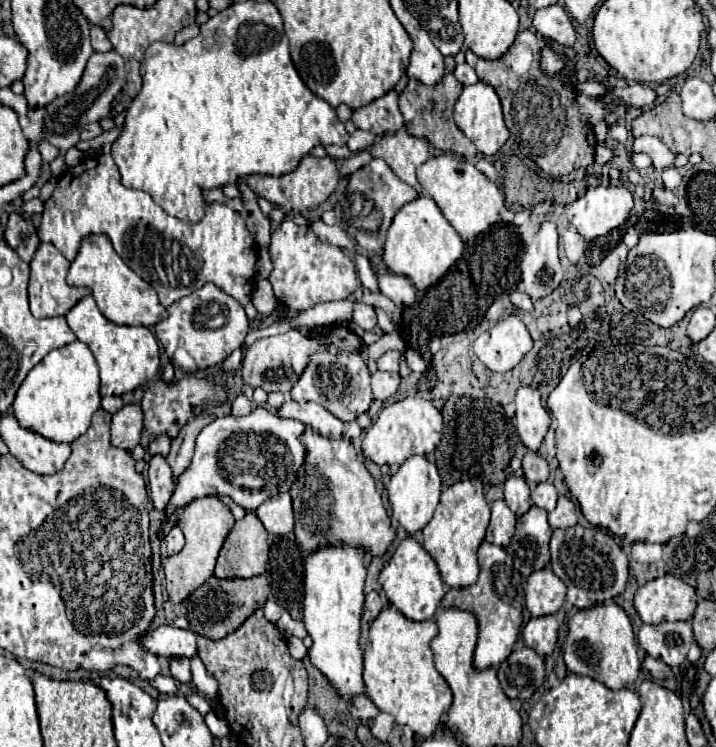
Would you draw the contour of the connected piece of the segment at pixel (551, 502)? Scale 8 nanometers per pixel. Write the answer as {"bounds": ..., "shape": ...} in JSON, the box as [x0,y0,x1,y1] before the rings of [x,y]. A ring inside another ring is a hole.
{"bounds":[532,481,558,511],"shape":[[[544,481],[544,483],[538,483],[536,489],[532,491],[532,501],[534,505],[546,509],[546,511],[552,511],[556,507],[556,499],[558,499],[558,493],[554,489],[554,485],[550,481]]]}

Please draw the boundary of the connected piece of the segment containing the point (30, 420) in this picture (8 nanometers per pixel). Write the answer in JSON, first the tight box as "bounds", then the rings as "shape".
{"bounds":[12,341,100,443],"shape":[[[72,341],[60,349],[50,351],[22,381],[12,403],[14,415],[22,427],[40,433],[56,443],[72,443],[90,427],[90,419],[100,407],[100,375],[98,365],[82,341]]]}

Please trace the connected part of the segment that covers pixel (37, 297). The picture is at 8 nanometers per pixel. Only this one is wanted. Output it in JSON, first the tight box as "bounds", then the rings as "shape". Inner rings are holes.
{"bounds":[28,243,90,319],"shape":[[[42,243],[30,263],[30,283],[28,283],[28,295],[30,295],[30,311],[34,317],[44,319],[44,317],[56,317],[56,315],[66,315],[82,297],[90,295],[86,287],[70,287],[66,283],[66,273],[70,269],[70,261],[62,257],[62,253],[50,245]]]}

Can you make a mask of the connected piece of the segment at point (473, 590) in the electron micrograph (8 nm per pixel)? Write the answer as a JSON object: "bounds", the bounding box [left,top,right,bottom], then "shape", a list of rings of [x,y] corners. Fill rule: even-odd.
{"bounds":[442,541,522,669],"shape":[[[482,541],[478,549],[478,563],[480,563],[480,575],[478,581],[470,587],[462,589],[448,589],[448,593],[442,599],[442,607],[458,607],[472,611],[478,617],[478,645],[474,653],[474,665],[478,669],[486,667],[498,667],[514,649],[514,643],[518,639],[520,627],[522,627],[522,577],[514,569],[512,557],[506,553],[504,547]]]}

